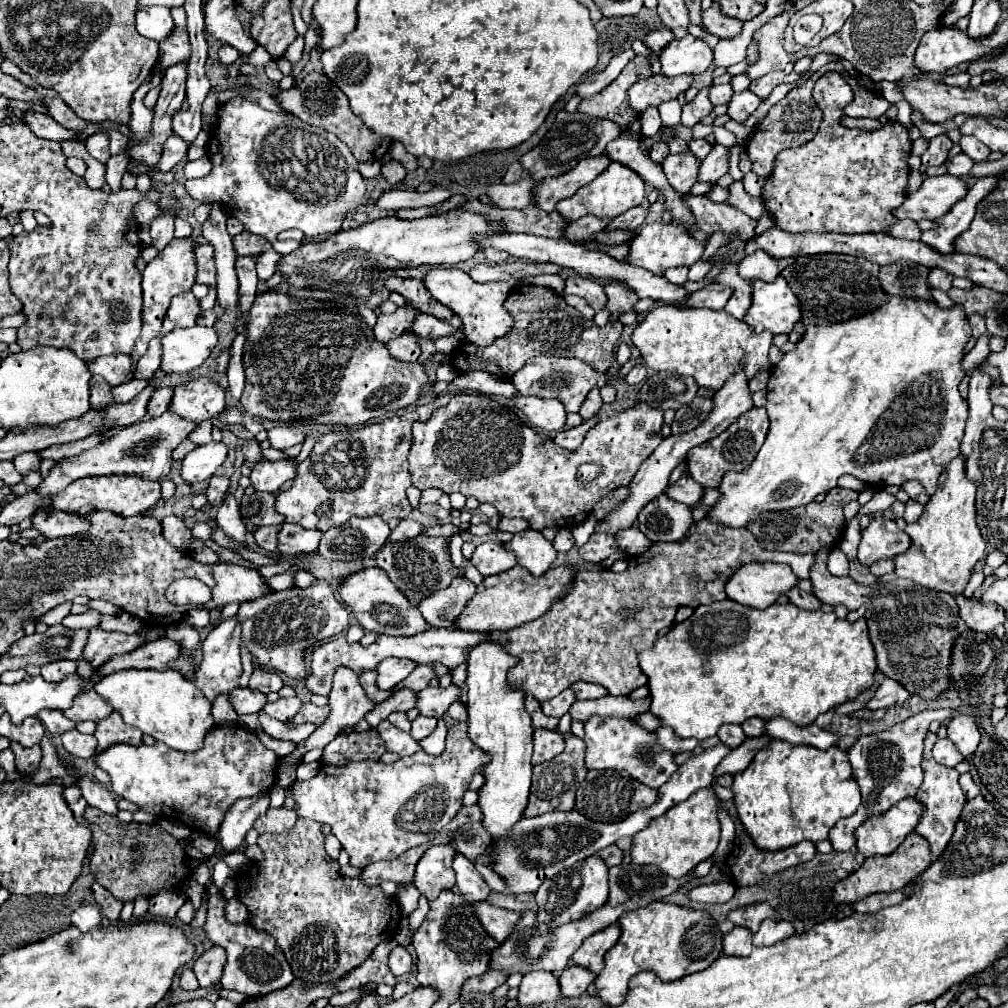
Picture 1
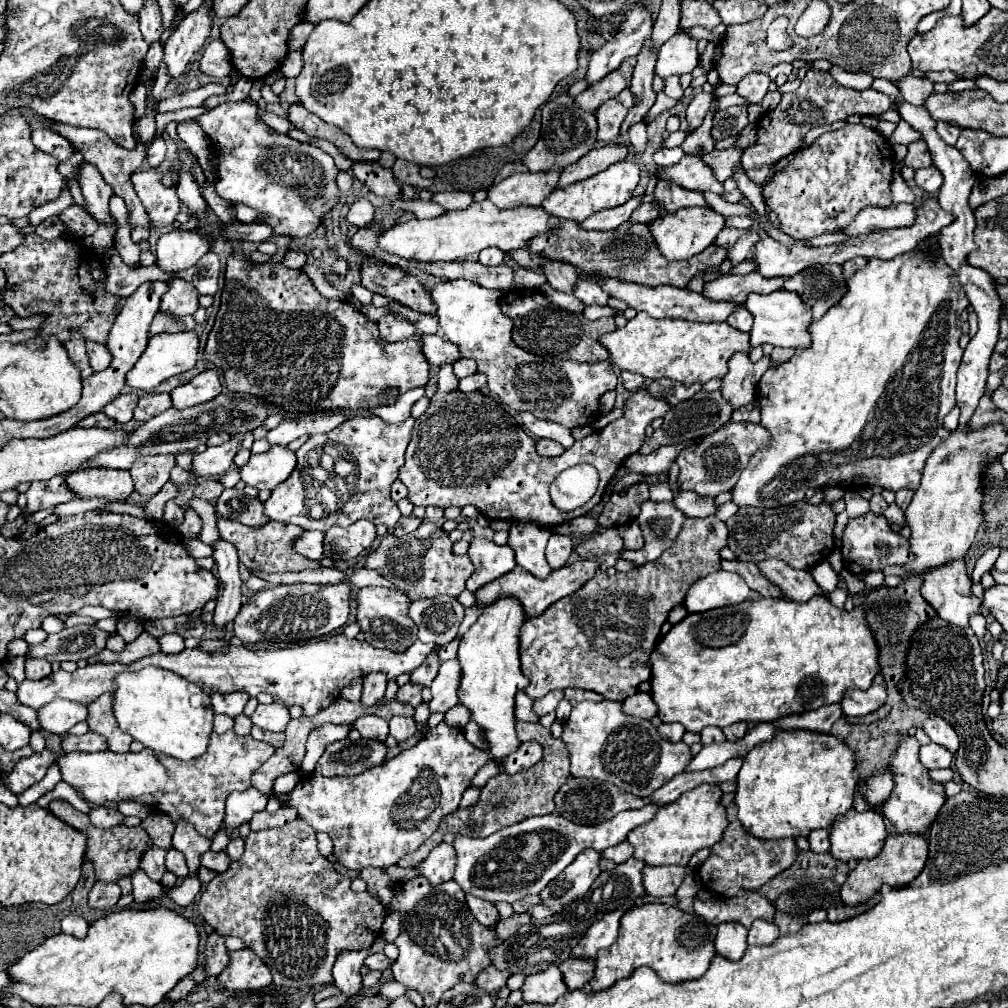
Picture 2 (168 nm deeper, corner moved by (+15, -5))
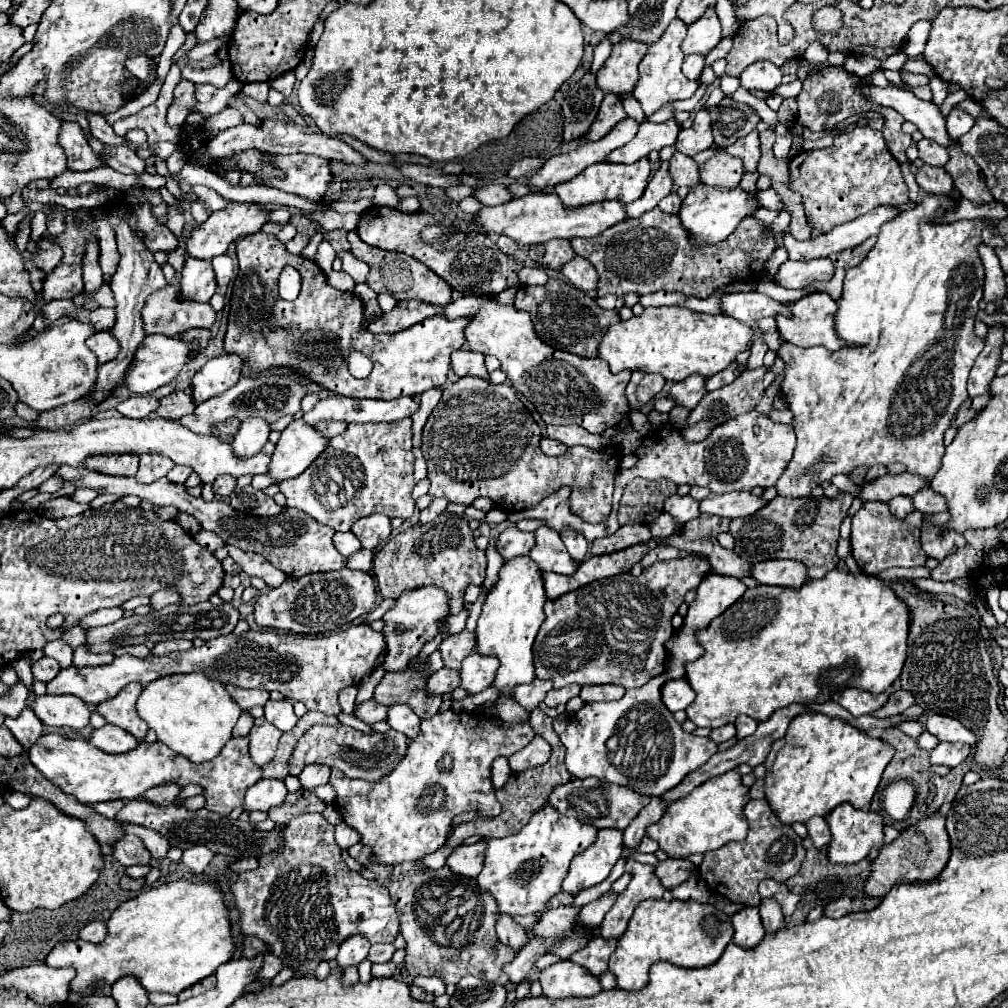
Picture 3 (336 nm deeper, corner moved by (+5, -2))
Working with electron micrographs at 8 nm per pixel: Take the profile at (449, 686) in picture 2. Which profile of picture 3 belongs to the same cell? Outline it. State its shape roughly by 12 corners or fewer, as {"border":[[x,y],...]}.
{"border":[[468,655],[460,687],[480,693],[494,681],[496,657]]}

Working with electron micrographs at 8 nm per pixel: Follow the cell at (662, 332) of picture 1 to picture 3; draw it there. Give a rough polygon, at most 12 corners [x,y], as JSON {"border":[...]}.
{"border":[[646,307],[606,331],[614,373],[710,377],[754,331],[726,315]]}

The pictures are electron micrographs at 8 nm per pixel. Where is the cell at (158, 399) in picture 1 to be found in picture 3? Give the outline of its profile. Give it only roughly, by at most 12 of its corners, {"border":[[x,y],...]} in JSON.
{"border":[[174,391],[160,399],[154,413],[178,421],[194,413],[192,397],[186,391]]}

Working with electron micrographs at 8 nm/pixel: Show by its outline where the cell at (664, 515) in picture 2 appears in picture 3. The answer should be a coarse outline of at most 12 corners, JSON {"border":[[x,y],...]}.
{"border":[[672,495],[664,501],[670,513],[682,527],[698,517],[698,501]]}

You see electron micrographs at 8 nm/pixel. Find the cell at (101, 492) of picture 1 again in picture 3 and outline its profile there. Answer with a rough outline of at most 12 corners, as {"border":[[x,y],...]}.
{"border":[[92,457],[86,469],[134,477],[138,457]]}

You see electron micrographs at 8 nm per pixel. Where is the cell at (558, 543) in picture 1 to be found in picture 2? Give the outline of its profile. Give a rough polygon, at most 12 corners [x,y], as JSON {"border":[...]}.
{"border":[[552,534],[546,546],[548,564],[558,570],[572,554],[568,536]]}

